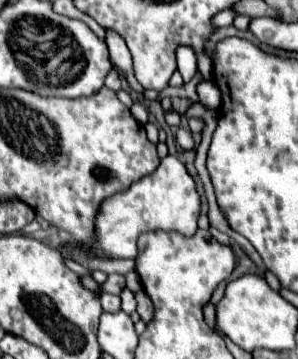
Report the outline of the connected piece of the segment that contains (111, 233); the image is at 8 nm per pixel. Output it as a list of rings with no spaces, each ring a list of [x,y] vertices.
[[[166,155],[160,167],[136,181],[128,191],[106,199],[96,217],[96,243],[92,249],[84,249],[90,255],[106,259],[134,259],[138,255],[138,237],[148,231],[178,231],[182,235],[192,235],[198,229],[200,217],[200,195],[196,191],[194,179],[188,175],[184,163]]]

